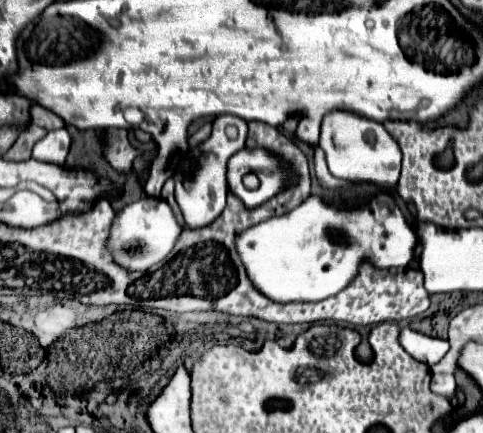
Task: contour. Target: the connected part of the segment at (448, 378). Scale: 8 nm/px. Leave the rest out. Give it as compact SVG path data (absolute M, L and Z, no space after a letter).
M432 373L432 391L440 393L440 395L450 395L452 397L452 405L456 405L456 381L454 381L454 373Z

